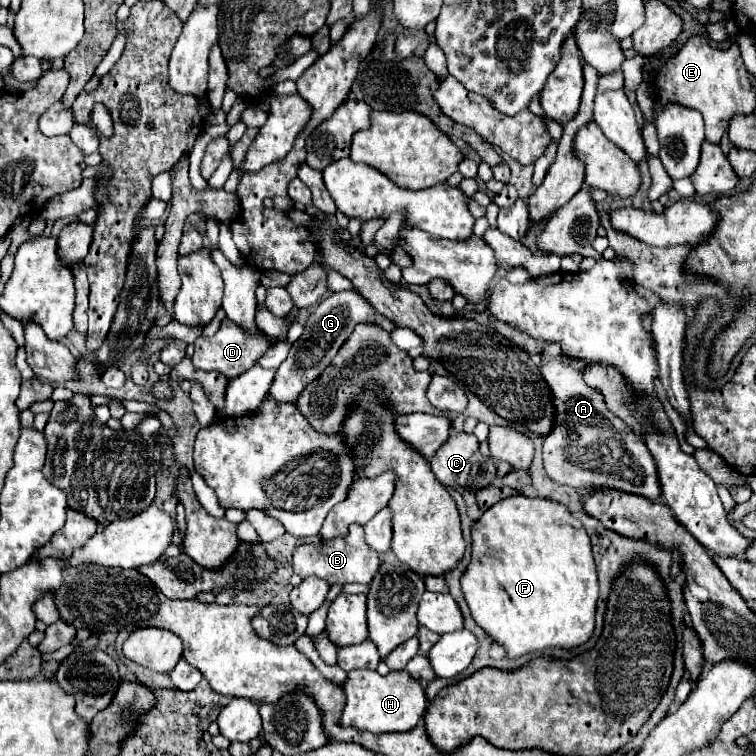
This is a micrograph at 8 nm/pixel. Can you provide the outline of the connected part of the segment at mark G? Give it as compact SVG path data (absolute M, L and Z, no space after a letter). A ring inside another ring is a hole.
M346 290L346 292L334 292L332 296L324 298L320 304L310 308L310 316L304 324L304 332L302 338L296 340L290 346L290 354L284 360L284 364L280 364L274 384L270 388L270 396L278 402L296 402L298 394L304 390L304 386L308 382L312 382L314 378L318 378L324 368L332 362L332 358L336 356L336 352L340 350L340 346L348 340L348 336L352 334L354 326L360 322L374 322L380 324L384 330L392 332L394 328L398 328L392 320L384 318L382 314L378 314L376 310L372 310L372 306L356 292L356 290Z

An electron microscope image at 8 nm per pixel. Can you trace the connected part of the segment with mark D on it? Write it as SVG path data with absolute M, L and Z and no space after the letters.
M224 318L218 332L212 336L212 338L198 338L196 344L194 344L194 356L192 356L192 364L198 368L198 370L216 370L216 372L222 372L228 380L244 374L246 370L250 370L256 362L258 356L262 356L268 348L272 346L272 342L266 338L266 336L256 336L256 338L250 338L248 332L244 332L244 328L240 328L240 324L234 324L232 320Z

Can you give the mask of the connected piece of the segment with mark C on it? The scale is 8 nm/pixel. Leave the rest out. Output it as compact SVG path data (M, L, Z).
M452 434L444 446L440 446L440 450L434 454L434 458L430 460L430 468L434 472L434 476L450 488L456 488L460 492L478 492L480 488L486 488L492 484L492 480L496 478L496 460L494 458L484 458L478 450L478 440L474 434Z

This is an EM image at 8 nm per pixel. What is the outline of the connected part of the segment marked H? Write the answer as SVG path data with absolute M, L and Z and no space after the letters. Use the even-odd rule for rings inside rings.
M354 670L348 672L348 680L342 688L346 692L342 726L354 726L358 730L368 730L374 734L412 730L428 708L424 686L418 680L412 680L406 670L388 672L386 676L380 676L376 670Z

